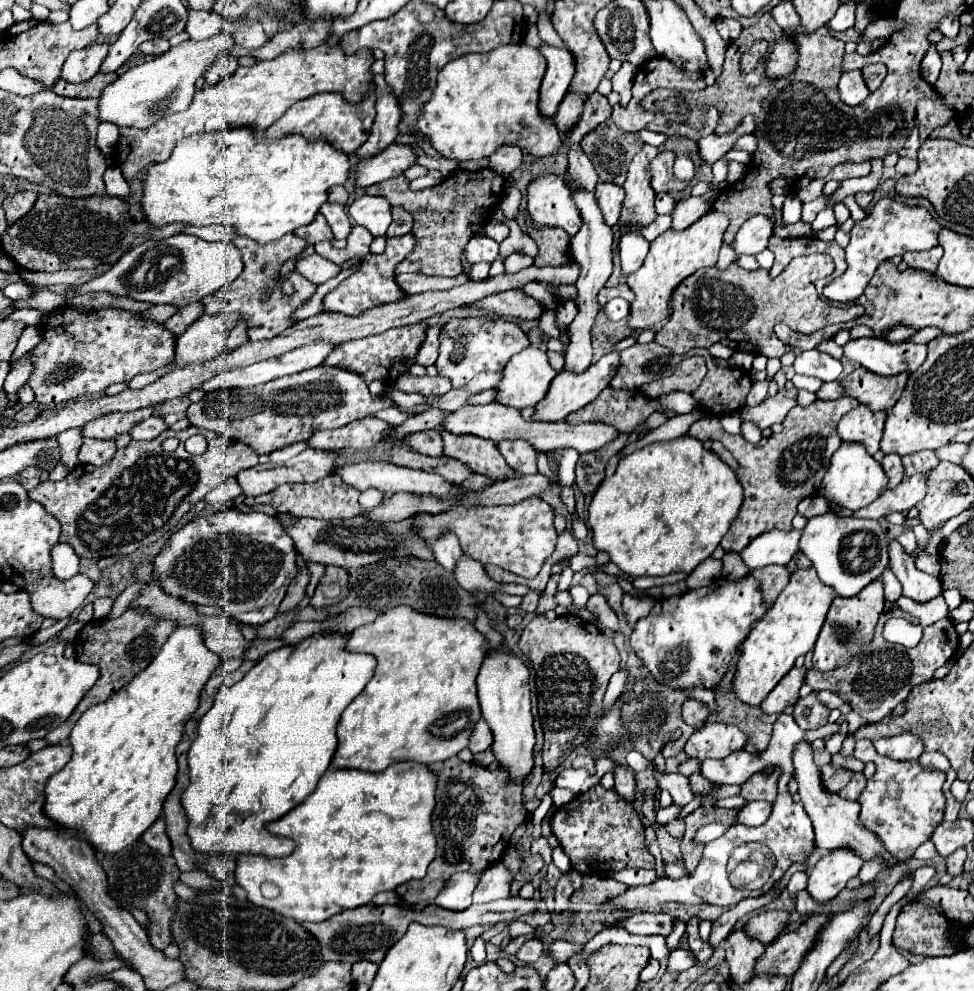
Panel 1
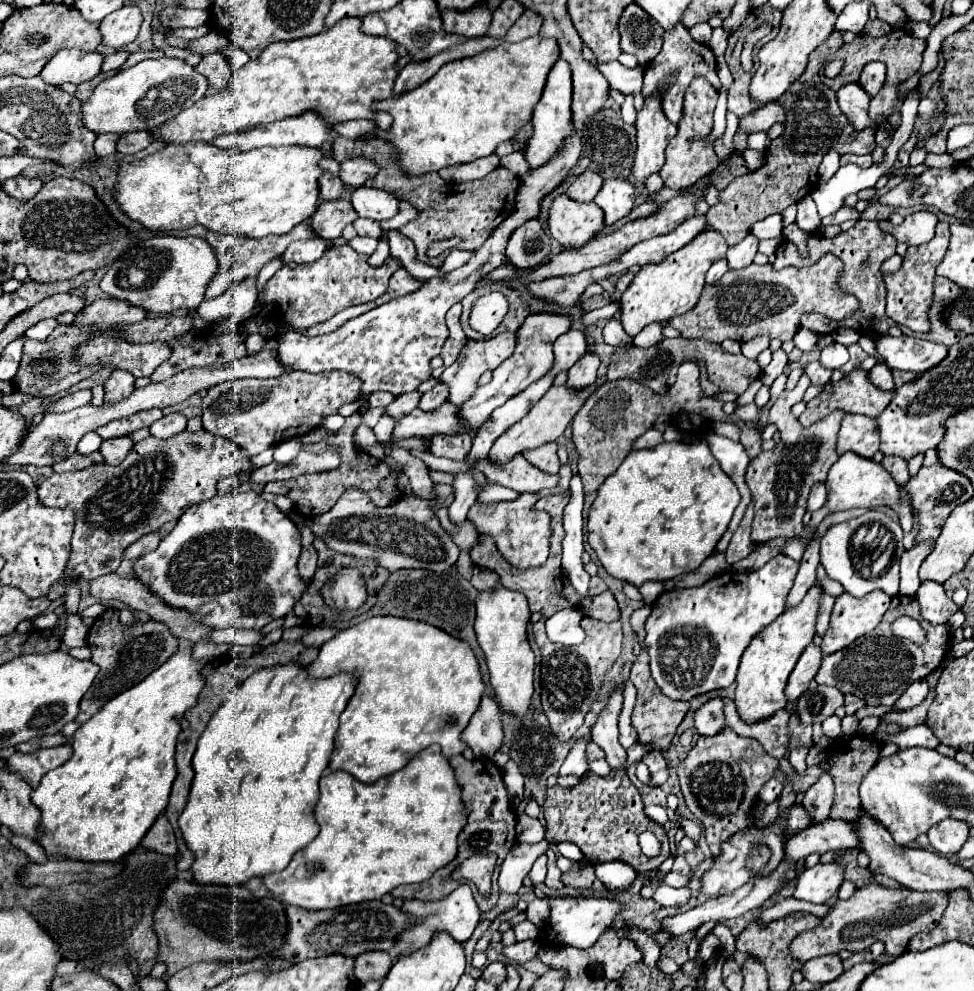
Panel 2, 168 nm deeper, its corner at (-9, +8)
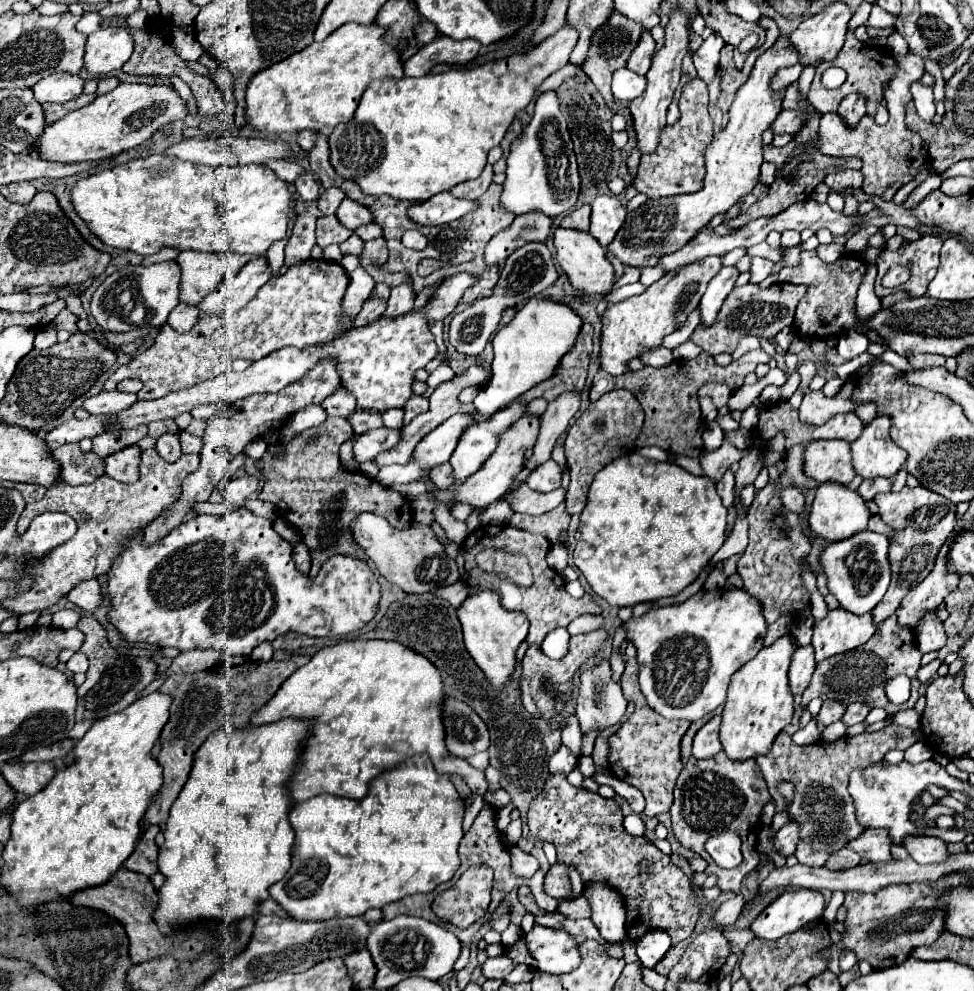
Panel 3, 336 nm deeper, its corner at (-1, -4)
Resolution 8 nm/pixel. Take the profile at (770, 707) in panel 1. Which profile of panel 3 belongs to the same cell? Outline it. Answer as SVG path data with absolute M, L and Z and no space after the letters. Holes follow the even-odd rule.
M812 646L806 648L798 648L792 656L792 664L790 664L790 672L788 672L788 686L790 686L790 694L798 696L806 690L806 686L810 684L810 678L814 674L816 668L816 660L814 660L814 650Z

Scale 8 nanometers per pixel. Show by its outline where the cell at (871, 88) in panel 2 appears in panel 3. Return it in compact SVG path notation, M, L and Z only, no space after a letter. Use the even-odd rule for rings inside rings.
M848 94L840 106L838 106L838 112L840 116L850 124L850 126L856 126L856 122L860 122L860 118L866 114L866 96L862 94Z

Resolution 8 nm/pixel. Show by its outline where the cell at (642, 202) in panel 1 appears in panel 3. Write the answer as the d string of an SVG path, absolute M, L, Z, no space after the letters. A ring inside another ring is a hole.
M670 12L670 24L666 28L666 44L664 48L656 54L652 68L646 74L648 86L644 90L642 96L634 98L630 102L630 112L632 112L632 122L634 122L634 132L636 132L636 148L640 150L640 154L652 154L658 144L660 144L660 134L666 128L666 110L672 102L674 90L680 84L680 64L684 54L688 52L688 30L686 30L686 22L688 16L684 12Z

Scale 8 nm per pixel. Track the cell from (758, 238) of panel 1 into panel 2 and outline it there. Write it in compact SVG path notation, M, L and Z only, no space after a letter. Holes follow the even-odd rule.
M750 234L744 240L740 240L736 246L728 248L728 254L726 254L728 268L730 270L740 270L740 268L752 264L756 252L758 252L758 240Z

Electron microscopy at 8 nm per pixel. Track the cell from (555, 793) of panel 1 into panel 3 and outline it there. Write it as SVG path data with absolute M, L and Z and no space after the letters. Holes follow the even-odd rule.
M560 746L560 750L550 758L550 772L568 774L576 768L576 764L578 764L578 758L572 756L564 746Z

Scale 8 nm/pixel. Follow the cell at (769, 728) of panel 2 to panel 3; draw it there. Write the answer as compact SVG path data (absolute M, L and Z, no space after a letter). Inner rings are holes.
M886 726L878 732L864 732L860 736L844 736L836 742L820 740L808 746L796 746L790 734L780 732L772 742L770 752L756 756L756 762L776 802L776 810L784 810L786 806L776 790L778 782L788 780L796 784L796 798L788 806L788 814L790 818L796 818L796 822L800 822L800 846L796 848L796 858L800 860L800 864L822 866L828 860L830 850L840 850L844 842L860 836L860 832L864 830L854 818L854 804L852 796L848 794L850 772L878 764L888 750L906 750L908 746L912 746L912 742L916 742L912 730L900 726Z

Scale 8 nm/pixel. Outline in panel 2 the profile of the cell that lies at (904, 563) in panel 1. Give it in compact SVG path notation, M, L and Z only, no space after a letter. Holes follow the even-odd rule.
M922 582L916 592L916 600L920 602L920 614L932 626L948 622L948 618L958 610L958 606L946 596L942 584L938 582Z

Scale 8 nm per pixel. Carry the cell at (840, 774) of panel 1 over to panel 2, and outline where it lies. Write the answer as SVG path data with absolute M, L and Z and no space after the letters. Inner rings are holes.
M822 774L822 778L804 794L802 806L806 810L806 814L812 820L812 824L816 822L824 822L828 818L830 806L832 806L832 798L834 798L834 782L830 778L830 774Z

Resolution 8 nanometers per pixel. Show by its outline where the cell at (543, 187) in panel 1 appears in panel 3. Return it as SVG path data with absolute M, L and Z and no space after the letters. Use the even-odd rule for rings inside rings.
M558 226L554 230L554 248L556 248L558 264L568 274L568 278L576 290L586 292L586 294L608 294L612 290L614 268L606 260L604 248L596 242L596 238L588 230Z

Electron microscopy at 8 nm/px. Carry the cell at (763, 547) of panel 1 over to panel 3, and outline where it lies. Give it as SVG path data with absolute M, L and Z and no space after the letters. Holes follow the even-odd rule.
M824 482L818 486L814 502L812 502L810 526L814 532L818 532L828 542L844 540L856 532L862 532L868 524L868 518L870 518L870 510L858 490L852 490L840 482Z

